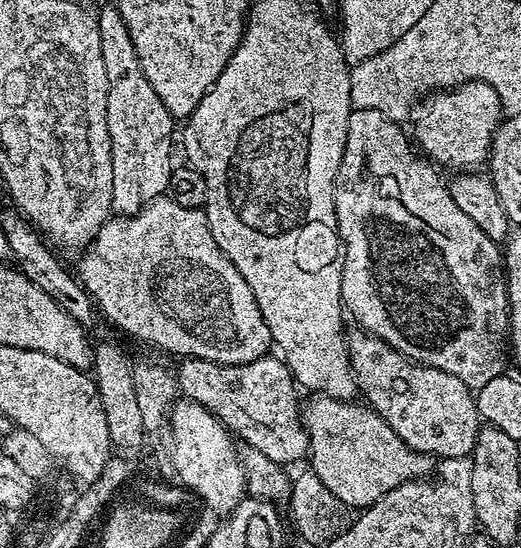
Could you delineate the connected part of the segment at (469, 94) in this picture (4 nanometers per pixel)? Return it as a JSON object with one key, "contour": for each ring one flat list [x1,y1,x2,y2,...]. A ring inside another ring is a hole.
{"contour":[[471,79,469,83,460,83,456,87,435,90,427,99,430,100,426,104,421,104,423,107,418,120,417,115,413,120,412,135,421,154,443,168,481,168,478,166,481,163,483,166,490,158,494,130,504,118,502,102,496,89,479,79]]}

